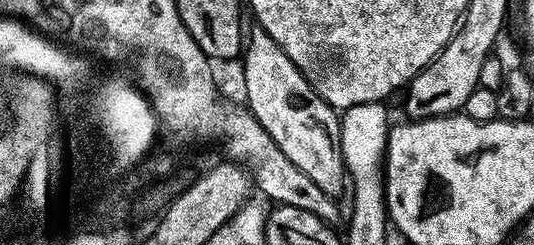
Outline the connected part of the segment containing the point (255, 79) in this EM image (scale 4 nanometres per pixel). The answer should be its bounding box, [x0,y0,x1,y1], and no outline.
[242,25,347,197]

